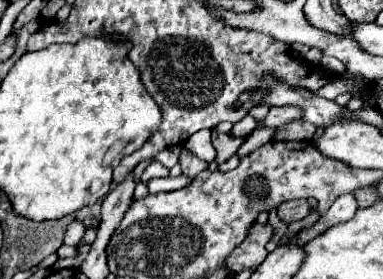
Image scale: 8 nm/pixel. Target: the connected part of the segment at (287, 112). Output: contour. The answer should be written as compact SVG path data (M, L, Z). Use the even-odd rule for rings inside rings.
M286 105L286 107L272 107L264 125L272 125L272 127L282 127L290 121L302 119L302 109L294 109L294 105Z

